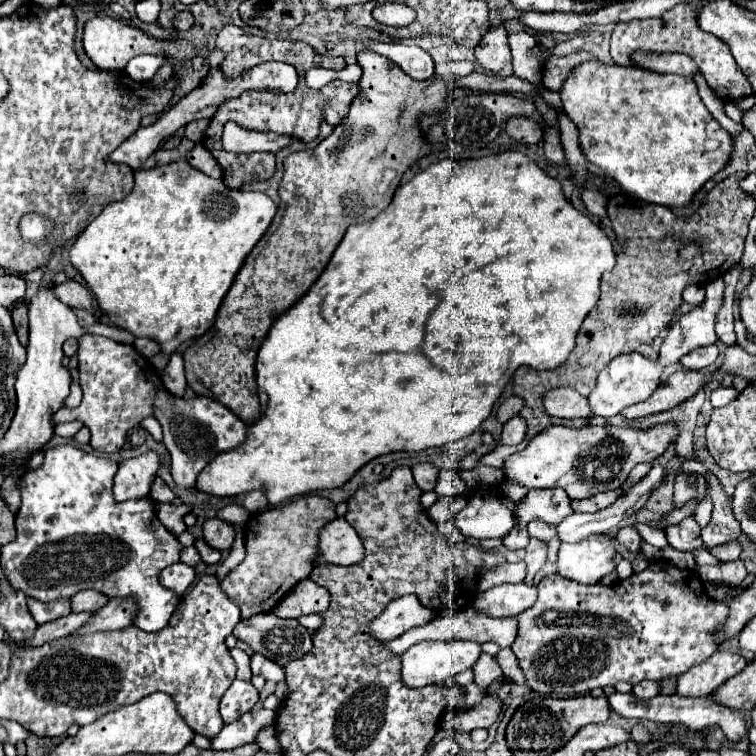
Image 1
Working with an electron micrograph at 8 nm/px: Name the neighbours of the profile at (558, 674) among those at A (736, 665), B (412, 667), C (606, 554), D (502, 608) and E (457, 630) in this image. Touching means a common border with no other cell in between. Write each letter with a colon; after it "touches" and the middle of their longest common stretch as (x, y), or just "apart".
A: touches (699, 663)
B: apart
C: touches (576, 581)
D: touches (533, 603)
E: touches (516, 631)

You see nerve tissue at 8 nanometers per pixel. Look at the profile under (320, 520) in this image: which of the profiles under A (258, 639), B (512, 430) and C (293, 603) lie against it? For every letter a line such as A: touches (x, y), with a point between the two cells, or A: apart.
A: touches (256, 614)
B: apart
C: touches (288, 592)

